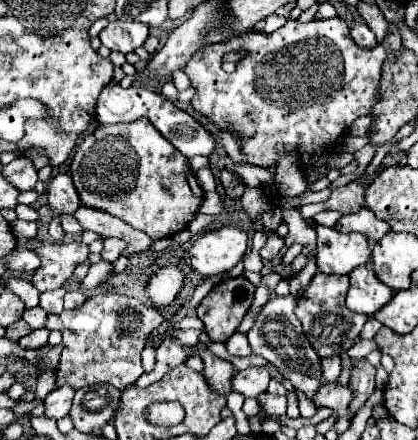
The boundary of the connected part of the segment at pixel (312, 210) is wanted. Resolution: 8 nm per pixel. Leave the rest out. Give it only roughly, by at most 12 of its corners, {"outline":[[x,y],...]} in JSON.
{"outline":[[370,177],[332,191],[324,203],[300,207],[304,221],[320,211],[354,213],[362,209]]}

